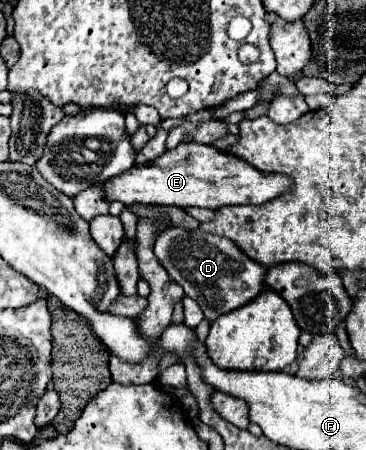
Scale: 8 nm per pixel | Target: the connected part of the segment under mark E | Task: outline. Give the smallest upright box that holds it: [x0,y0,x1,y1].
[104,142,292,210]

